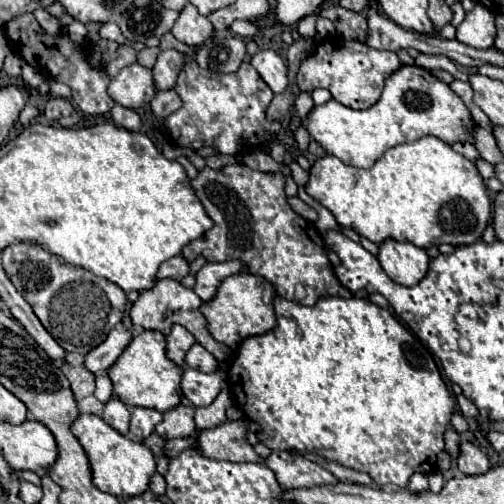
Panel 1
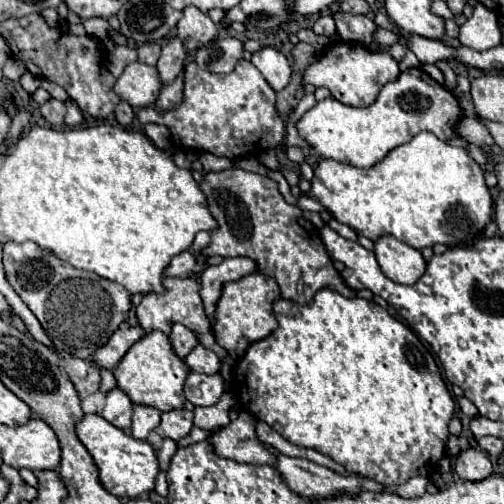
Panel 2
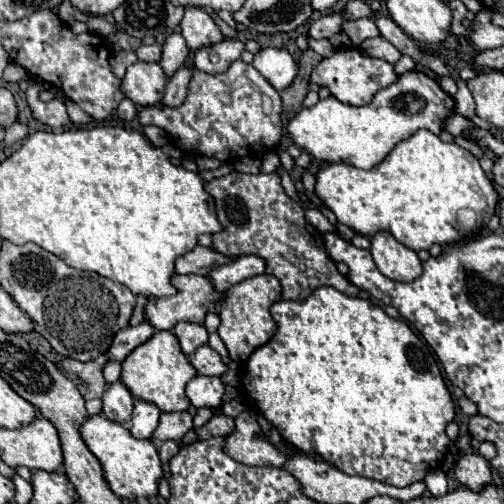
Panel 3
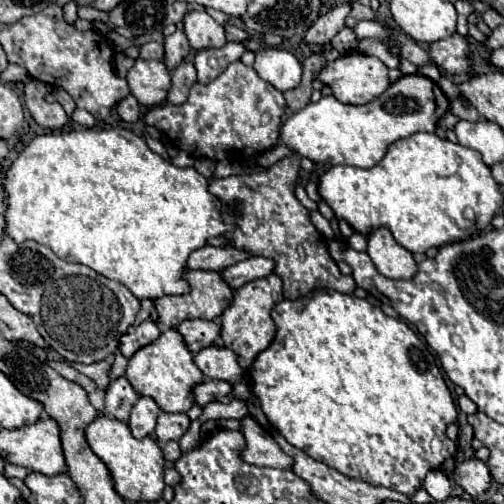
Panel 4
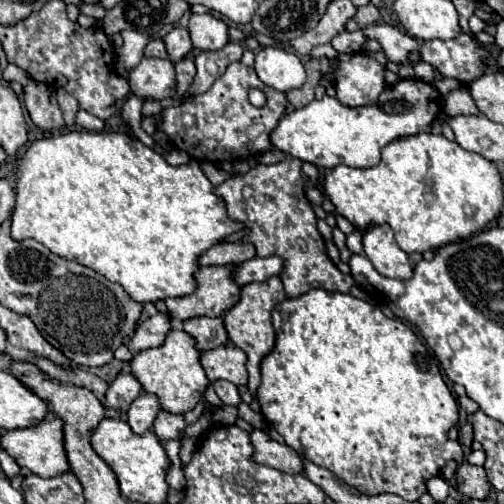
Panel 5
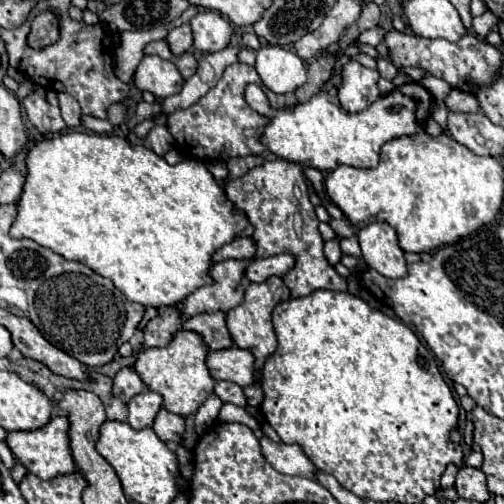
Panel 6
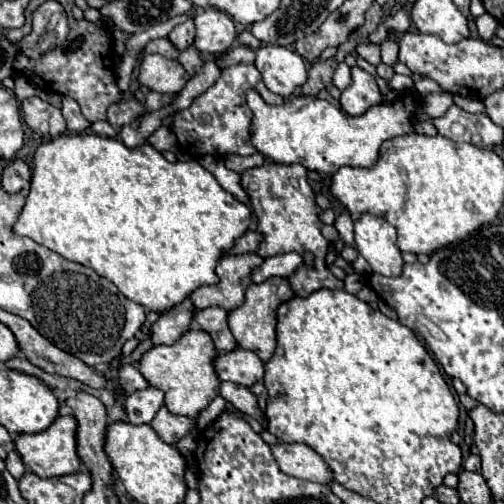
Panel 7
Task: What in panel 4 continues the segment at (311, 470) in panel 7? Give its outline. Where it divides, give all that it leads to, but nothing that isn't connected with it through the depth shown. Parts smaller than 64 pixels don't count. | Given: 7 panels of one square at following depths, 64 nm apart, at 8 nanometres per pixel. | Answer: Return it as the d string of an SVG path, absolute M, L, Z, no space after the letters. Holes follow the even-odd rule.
M244 416L240 420L240 432L244 434L246 446L240 452L242 460L254 466L272 466L272 468L290 468L292 458L280 450L276 440L262 430L252 416Z

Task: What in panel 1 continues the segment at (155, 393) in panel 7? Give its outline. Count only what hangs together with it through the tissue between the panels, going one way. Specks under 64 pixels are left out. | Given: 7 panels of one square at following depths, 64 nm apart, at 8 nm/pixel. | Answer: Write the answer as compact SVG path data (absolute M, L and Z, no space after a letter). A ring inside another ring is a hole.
M130 408L130 432L140 440L148 438L154 432L154 426L162 420L162 412L154 408Z

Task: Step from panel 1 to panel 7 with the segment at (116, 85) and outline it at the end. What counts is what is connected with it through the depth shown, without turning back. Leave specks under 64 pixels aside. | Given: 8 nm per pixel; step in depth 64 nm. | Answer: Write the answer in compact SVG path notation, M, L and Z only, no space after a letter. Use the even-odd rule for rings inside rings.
M146 54L140 62L138 82L160 94L178 94L188 82L188 74L176 60L160 54Z

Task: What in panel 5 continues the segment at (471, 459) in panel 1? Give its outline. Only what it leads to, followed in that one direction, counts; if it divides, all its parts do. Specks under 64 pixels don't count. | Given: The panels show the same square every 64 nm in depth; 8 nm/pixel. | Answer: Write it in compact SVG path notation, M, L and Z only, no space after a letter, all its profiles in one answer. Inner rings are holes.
M462 462L458 466L456 486L468 498L486 498L490 492L490 484L488 484L484 466L474 466L470 462Z

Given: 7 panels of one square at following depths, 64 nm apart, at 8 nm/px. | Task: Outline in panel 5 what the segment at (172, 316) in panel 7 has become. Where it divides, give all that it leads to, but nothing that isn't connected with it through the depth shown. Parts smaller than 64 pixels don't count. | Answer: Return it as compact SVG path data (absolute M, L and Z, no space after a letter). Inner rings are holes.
M158 312L156 316L148 318L146 322L142 322L134 334L130 336L130 342L128 342L128 350L132 354L138 354L140 350L146 350L146 348L154 348L154 346L160 346L166 338L170 330L170 320L168 320L168 314L164 312Z

